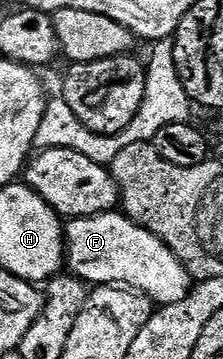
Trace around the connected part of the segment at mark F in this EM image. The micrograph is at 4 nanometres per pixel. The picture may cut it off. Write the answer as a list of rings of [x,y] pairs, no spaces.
[[[120,211],[78,216],[64,225],[67,268],[89,286],[124,286],[142,292],[154,305],[174,304],[187,296],[195,281],[179,258],[154,232],[141,228]]]

